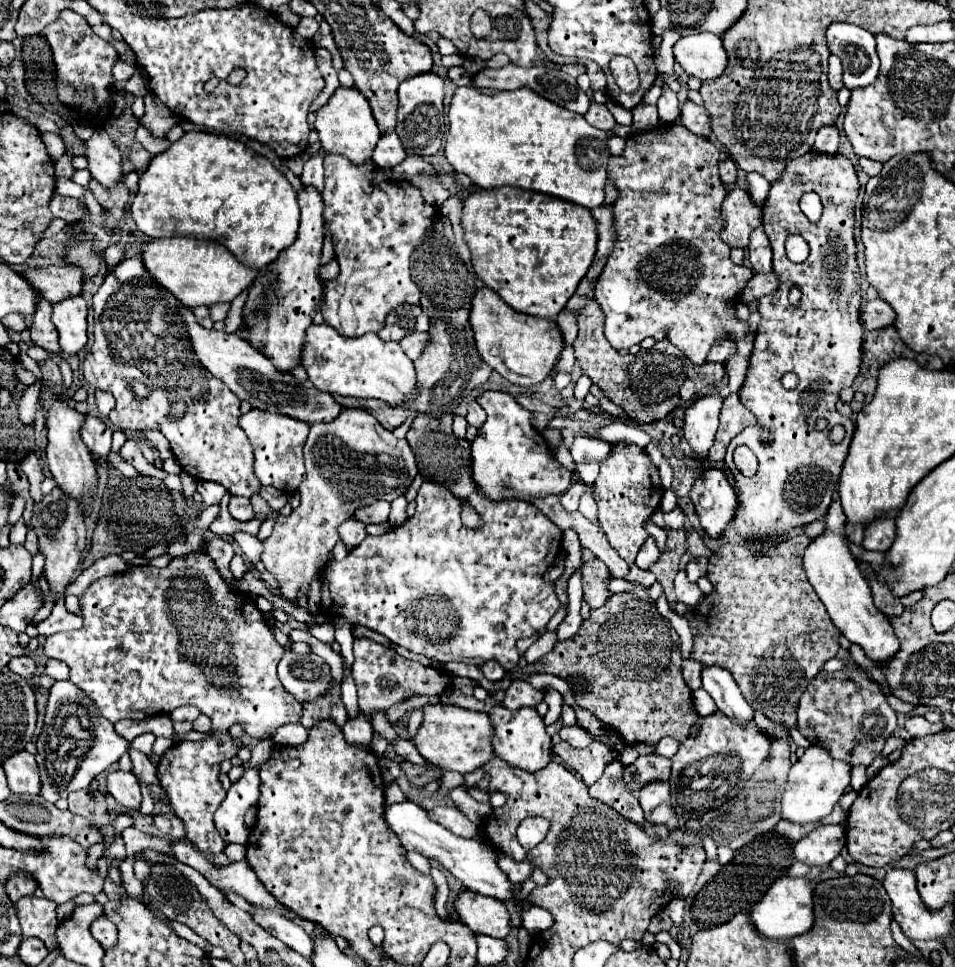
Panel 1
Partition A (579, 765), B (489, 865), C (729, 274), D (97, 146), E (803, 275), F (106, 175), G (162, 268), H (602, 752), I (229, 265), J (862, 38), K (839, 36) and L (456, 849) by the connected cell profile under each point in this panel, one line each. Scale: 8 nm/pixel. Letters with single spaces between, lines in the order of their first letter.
A H
B L
C
D F
E
G I
J K

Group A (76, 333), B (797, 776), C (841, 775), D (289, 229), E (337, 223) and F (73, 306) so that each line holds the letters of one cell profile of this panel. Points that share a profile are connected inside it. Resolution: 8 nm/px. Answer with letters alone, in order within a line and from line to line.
A F
B C
D
E

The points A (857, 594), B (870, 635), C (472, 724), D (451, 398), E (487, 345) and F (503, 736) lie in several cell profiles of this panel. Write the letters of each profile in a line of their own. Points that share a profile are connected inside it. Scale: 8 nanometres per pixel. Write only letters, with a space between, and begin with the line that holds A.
A B
C
D
E
F

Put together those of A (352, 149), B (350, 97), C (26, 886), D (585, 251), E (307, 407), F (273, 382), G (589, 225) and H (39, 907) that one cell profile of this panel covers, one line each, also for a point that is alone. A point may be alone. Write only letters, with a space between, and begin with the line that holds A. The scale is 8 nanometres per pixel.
A B
C
D G
E F
H

